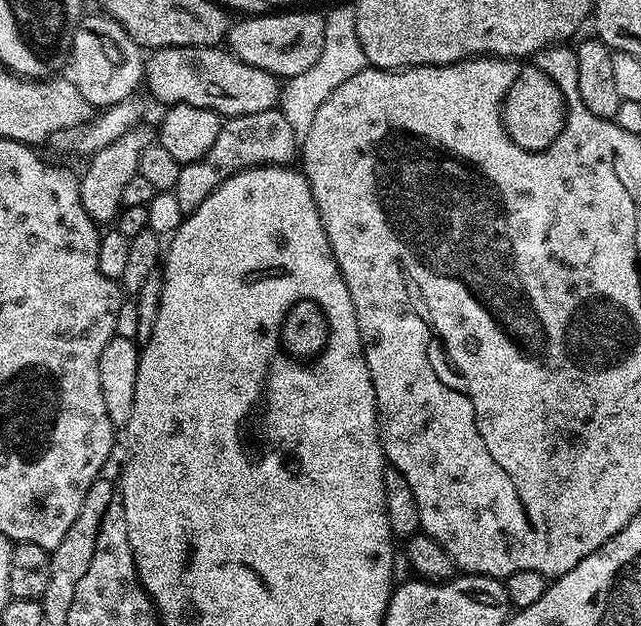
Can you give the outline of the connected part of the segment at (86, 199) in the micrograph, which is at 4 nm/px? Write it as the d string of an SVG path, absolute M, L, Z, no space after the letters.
M144 122L137 124L136 127L126 130L122 138L110 142L110 146L91 153L89 160L92 161L85 166L84 173L82 171L79 173L82 206L86 206L86 214L90 214L90 218L98 226L111 225L120 215L122 189L126 182L130 182L130 178L138 175L138 158L142 158L142 150L146 150L146 146L154 143L153 129L151 132L146 124Z

